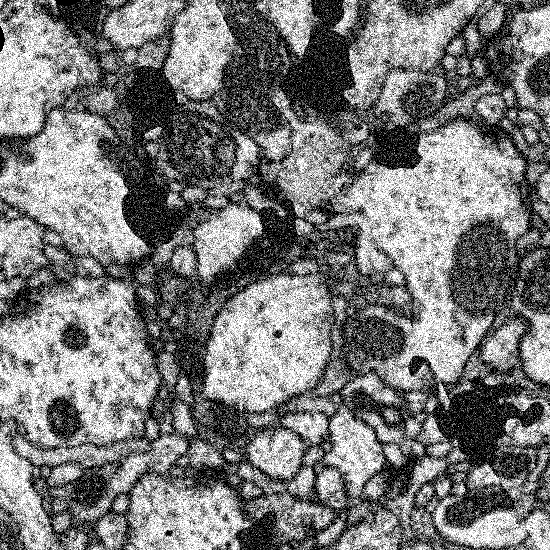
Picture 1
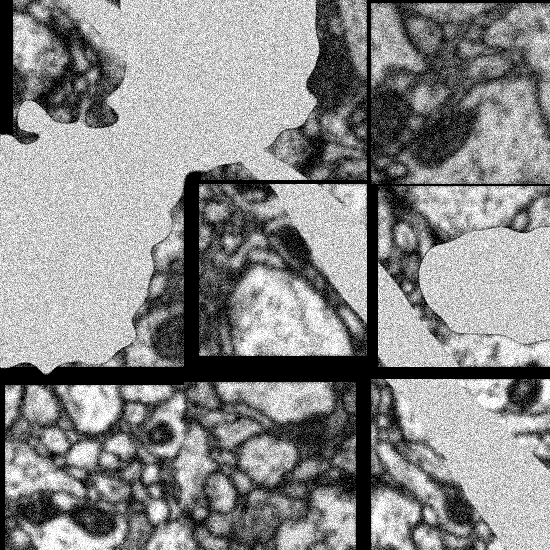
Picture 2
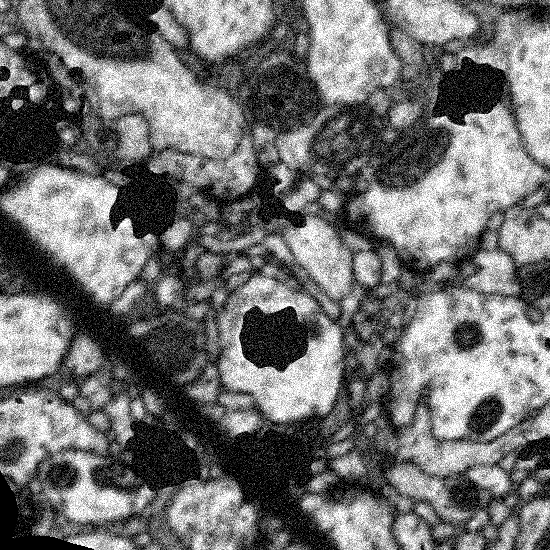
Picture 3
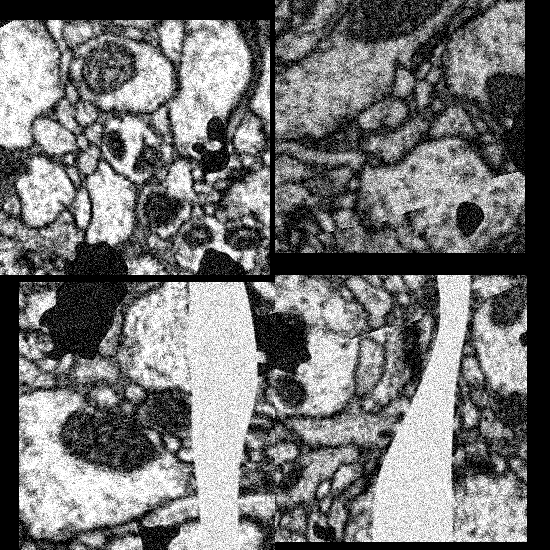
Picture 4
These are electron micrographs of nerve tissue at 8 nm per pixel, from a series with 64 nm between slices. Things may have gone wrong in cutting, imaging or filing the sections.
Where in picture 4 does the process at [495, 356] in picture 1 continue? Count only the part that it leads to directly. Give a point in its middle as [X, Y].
[249, 140]

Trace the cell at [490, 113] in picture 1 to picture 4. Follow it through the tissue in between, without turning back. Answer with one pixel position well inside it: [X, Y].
[453, 121]

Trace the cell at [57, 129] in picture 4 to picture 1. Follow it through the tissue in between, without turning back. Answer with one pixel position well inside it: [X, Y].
[311, 426]

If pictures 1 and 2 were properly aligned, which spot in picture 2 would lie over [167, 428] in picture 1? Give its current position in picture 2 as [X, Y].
[385, 433]

